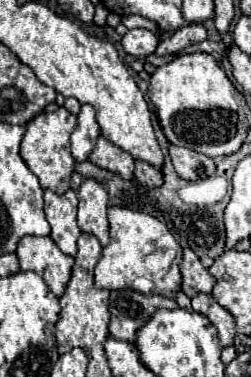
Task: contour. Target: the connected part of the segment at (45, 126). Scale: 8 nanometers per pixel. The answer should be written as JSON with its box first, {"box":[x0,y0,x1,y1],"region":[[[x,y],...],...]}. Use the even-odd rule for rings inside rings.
{"box":[20,107,76,195],"region":[[[64,107],[52,113],[40,113],[26,123],[26,133],[20,143],[20,157],[28,169],[38,177],[42,189],[50,189],[58,195],[70,189],[70,177],[74,171],[74,159],[70,153],[70,135],[76,127],[76,115],[68,113]]]}

